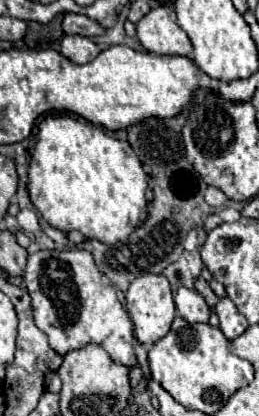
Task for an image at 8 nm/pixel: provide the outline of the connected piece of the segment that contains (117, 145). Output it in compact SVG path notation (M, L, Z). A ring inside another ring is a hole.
M46 115L38 125L36 145L28 169L28 193L34 207L42 213L48 225L68 233L80 231L88 239L98 239L108 245L126 241L140 225L140 215L146 211L146 173L140 159L128 141L106 135L104 129L72 115Z

